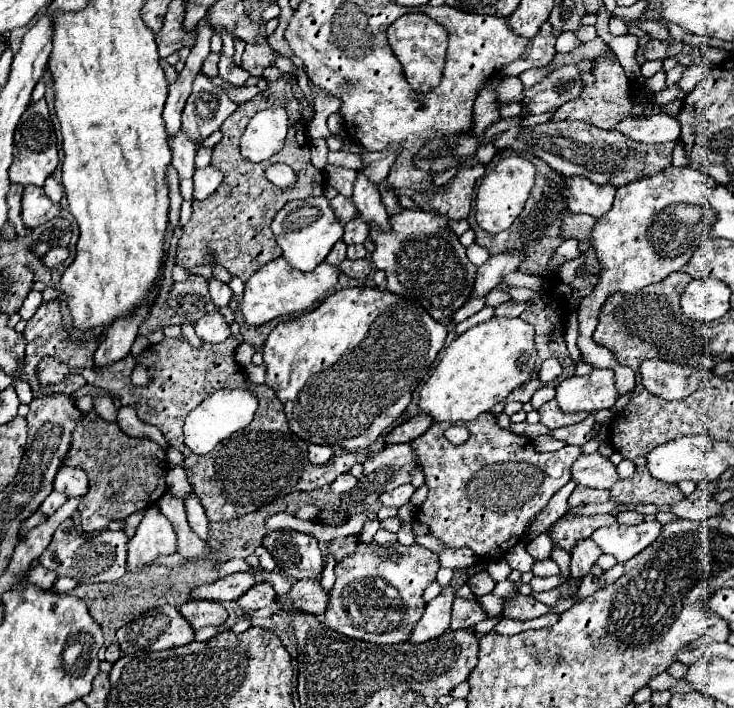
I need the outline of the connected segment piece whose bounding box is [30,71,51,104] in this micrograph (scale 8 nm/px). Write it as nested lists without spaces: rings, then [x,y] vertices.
[[[47,71],[47,73],[43,75],[43,79],[41,79],[41,81],[39,81],[34,87],[30,100],[31,104],[37,102],[38,100],[44,97],[45,87],[47,87],[49,83],[51,83],[51,73]]]

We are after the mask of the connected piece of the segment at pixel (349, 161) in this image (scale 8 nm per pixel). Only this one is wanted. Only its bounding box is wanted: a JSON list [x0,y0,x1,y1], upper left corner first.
[328,151,364,170]

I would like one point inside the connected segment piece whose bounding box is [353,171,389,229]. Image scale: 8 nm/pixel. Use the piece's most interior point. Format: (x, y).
(365, 195)

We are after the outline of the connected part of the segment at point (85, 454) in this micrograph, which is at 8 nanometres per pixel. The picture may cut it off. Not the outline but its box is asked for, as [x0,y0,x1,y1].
[63,413,169,533]

